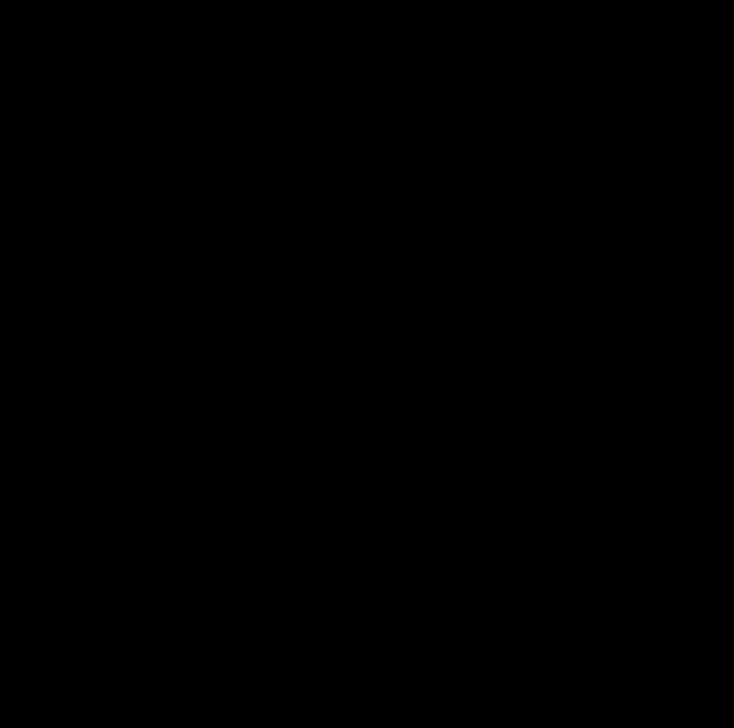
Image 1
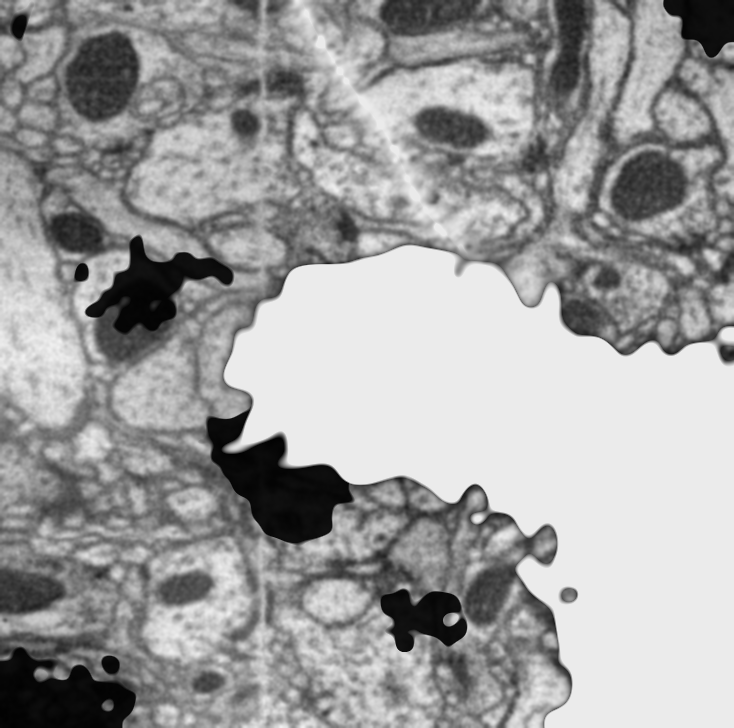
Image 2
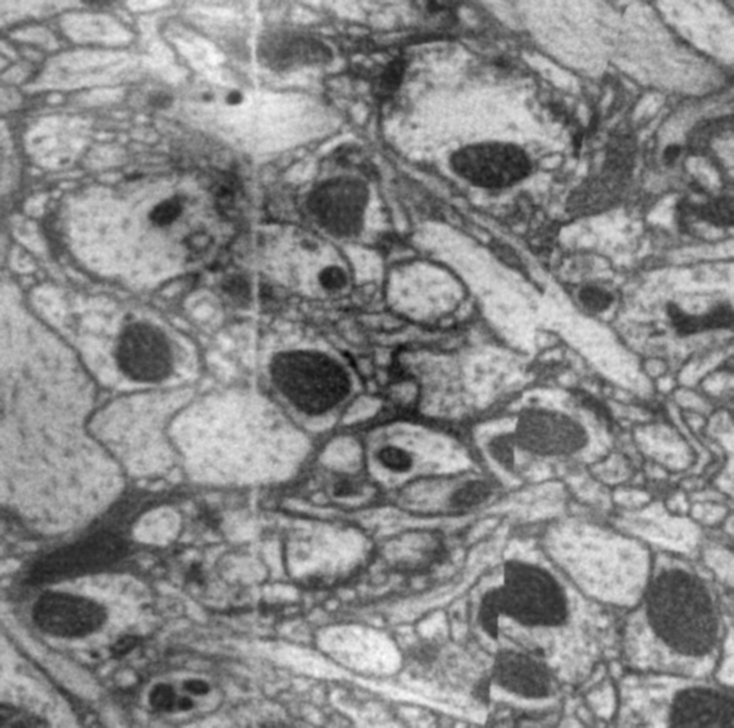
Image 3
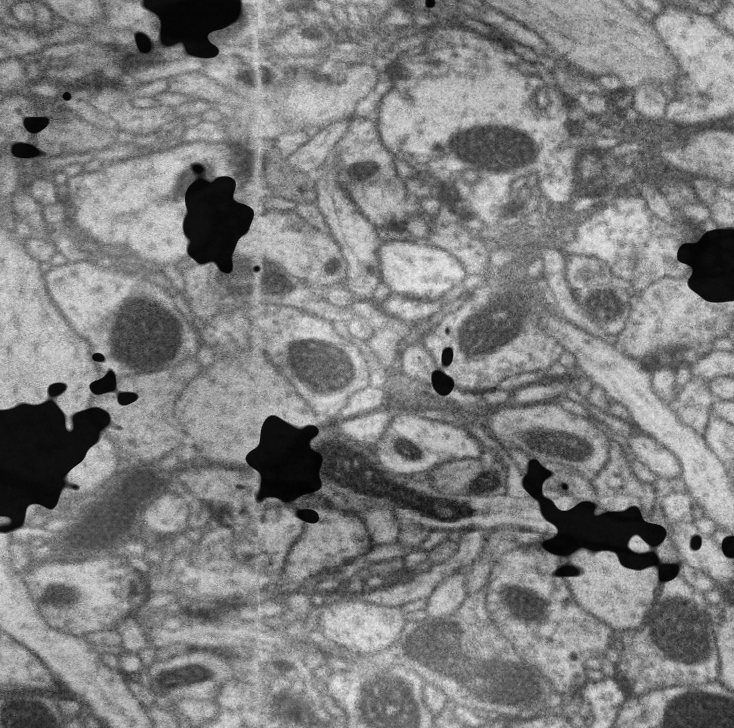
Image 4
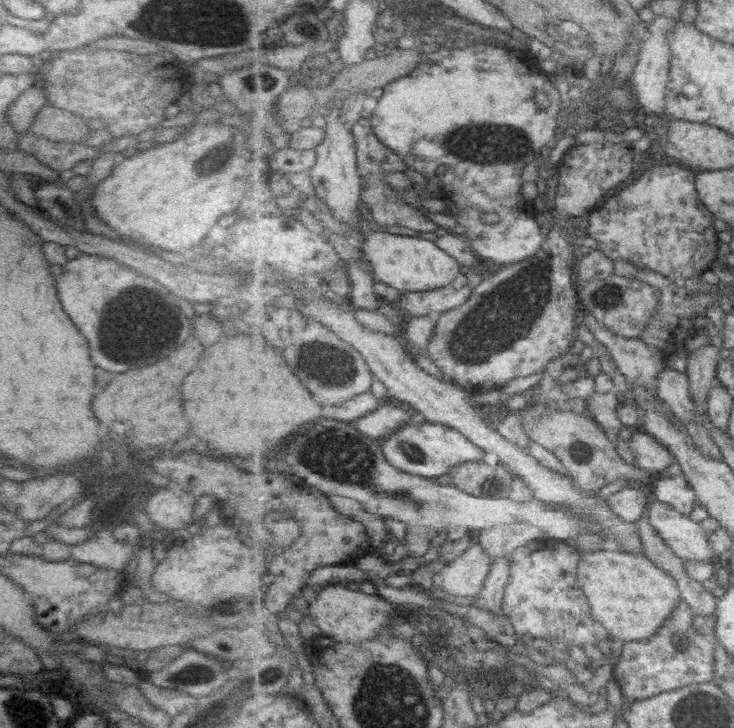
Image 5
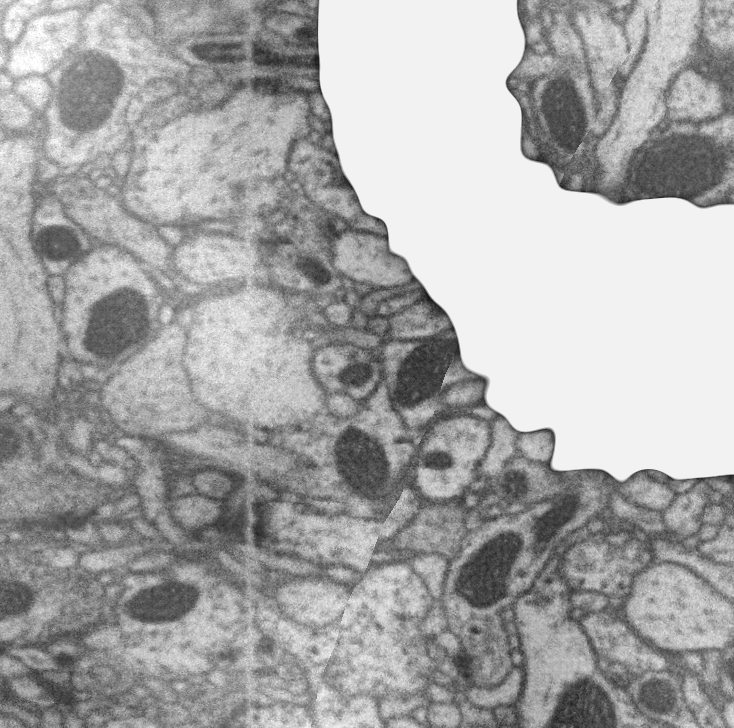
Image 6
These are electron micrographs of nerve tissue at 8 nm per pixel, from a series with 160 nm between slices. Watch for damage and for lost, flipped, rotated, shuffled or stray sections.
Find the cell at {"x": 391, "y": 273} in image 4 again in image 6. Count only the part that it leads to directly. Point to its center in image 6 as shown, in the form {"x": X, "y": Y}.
{"x": 367, "y": 258}

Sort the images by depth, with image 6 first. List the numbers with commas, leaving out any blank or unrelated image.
6, 2, 5, 4, 3

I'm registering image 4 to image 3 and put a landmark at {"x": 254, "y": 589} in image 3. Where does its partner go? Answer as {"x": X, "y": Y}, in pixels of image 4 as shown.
{"x": 257, "y": 576}

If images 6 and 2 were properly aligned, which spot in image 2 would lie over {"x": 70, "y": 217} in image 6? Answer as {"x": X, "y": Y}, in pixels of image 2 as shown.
{"x": 82, "y": 207}

